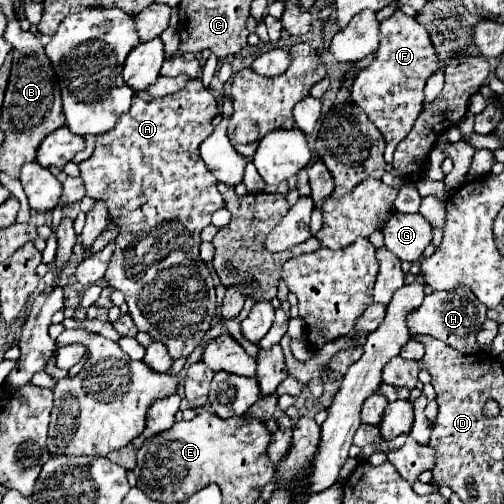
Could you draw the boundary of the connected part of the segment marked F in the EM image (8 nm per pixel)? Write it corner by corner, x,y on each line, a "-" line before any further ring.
401,10
381,22
381,44
377,50
377,58
369,68
359,72
353,84
351,100
367,112
371,122
385,136
387,162
391,162
397,144
411,132
425,100
425,82
437,70
439,64
427,28
423,28
415,18
405,16

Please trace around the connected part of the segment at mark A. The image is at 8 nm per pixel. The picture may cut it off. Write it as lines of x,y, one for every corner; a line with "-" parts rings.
189,80
183,90
155,98
153,102
133,96
129,112
117,120
111,132
97,136
93,156
79,164
87,196
103,200
111,222
119,226
117,248
105,280
113,290
125,294
129,314
139,332
147,332
153,340
163,342
173,360
187,358
199,346
215,318
215,284
207,264
199,256
199,234
211,224
211,214
223,208
223,198
217,190
215,176
199,156
199,146
213,132
211,122
217,114
217,100
201,80

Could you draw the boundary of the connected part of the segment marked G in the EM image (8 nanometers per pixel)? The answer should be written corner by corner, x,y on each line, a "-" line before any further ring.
391,214
385,228
385,246
405,262
415,262
433,238
431,224
421,214

